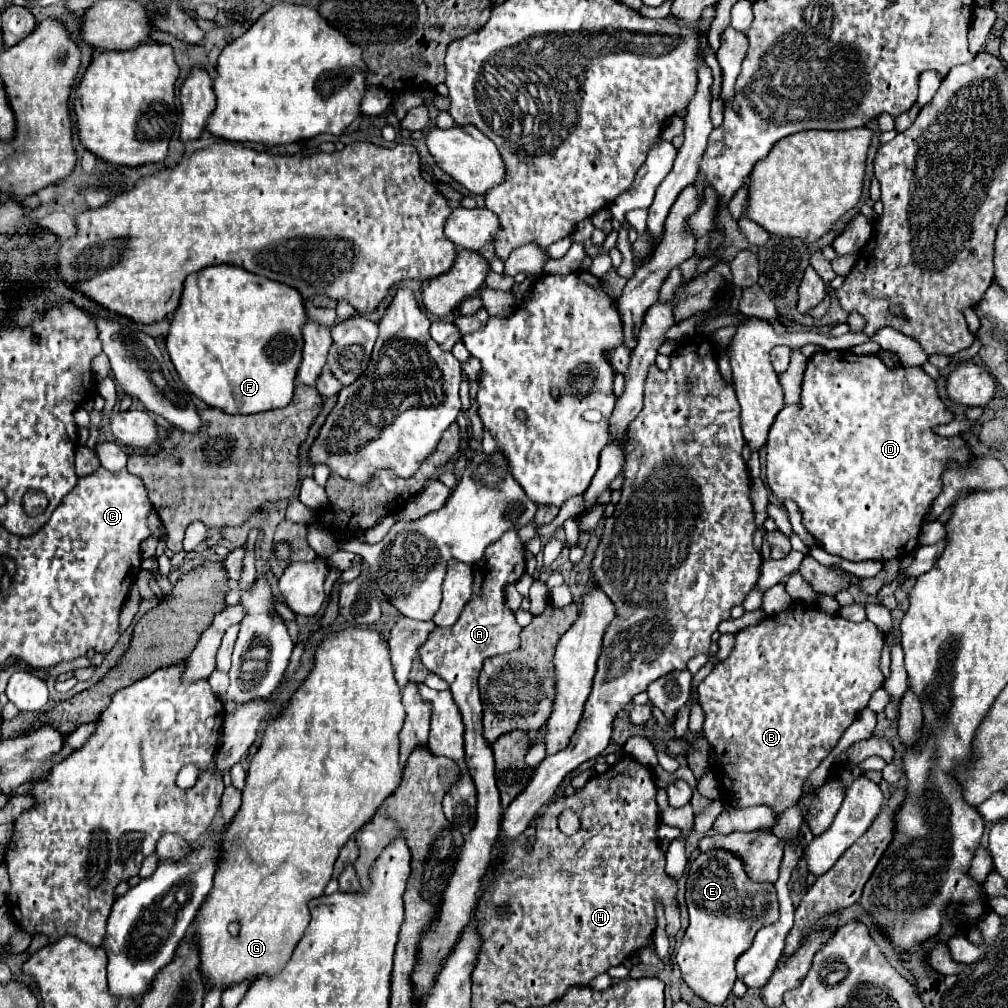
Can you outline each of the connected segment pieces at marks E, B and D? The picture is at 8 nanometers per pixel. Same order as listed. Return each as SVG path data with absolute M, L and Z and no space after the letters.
M727 850L701 852L687 874L689 928L677 950L677 964L689 988L709 1004L723 1004L737 980L735 960L751 946L759 928L779 920L779 900L775 886L751 882L743 862Z
M793 604L789 606L785 612L777 614L777 616L769 616L767 620L759 622L757 626L749 626L743 628L737 638L735 638L735 648L729 654L727 660L715 664L715 668L711 670L711 674L699 684L697 692L699 692L699 700L701 706L705 710L705 724L703 724L703 732L707 742L713 746L715 750L715 772L721 778L723 790L737 798L737 806L745 808L745 806L757 806L757 804L769 804L773 806L773 810L777 814L781 814L785 808L793 806L795 800L801 796L803 784L807 782L809 774L821 764L821 760L825 760L829 756L829 752L837 746L839 738L843 736L843 732L851 726L851 722L857 718L857 714L867 706L871 694L881 688L881 684L885 682L885 676L879 670L879 656L881 650L885 646L885 634L869 620L863 622L849 622L841 616L831 616L821 612L815 606L805 606L805 604Z
M815 352L809 360L807 360L807 370L803 376L803 386L801 386L801 398L799 404L795 406L785 406L771 430L769 430L769 438L767 438L767 482L771 492L775 494L775 498L779 502L785 500L793 500L805 518L805 528L813 534L813 538L817 540L817 544L827 550L829 554L853 560L853 562L861 562L861 560L877 560L877 562L887 562L893 558L905 558L909 556L917 544L919 544L919 532L921 526L925 522L925 516L931 510L933 500L941 494L943 490L943 474L947 472L949 464L969 464L975 456L971 452L971 446L961 438L961 436L951 436L951 438L943 438L939 434L935 434L935 428L939 424L949 424L955 420L955 414L945 406L945 402L939 398L939 390L937 384L931 376L927 376L927 372L919 366L903 366L897 364L893 368L889 368L879 354L871 354L871 356L855 356L851 352Z

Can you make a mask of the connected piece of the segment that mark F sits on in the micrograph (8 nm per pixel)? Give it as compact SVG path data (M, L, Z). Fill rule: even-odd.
M219 264L219 266L209 266L205 270L199 270L195 274L191 274L185 282L183 288L183 296L181 296L181 304L175 310L175 316L171 320L171 328L167 334L167 352L171 356L173 366L179 372L179 378L183 380L183 384L197 396L201 398L207 406L211 408L219 408L225 410L227 414L255 414L255 412L265 412L265 410L275 410L275 408L283 408L291 402L293 398L293 382L299 370L299 362L301 362L301 354L303 354L303 326L307 324L307 312L305 312L305 302L303 296L297 290L291 290L291 286L283 286L281 282L271 282L263 276L251 274L247 270L243 270L241 266L231 266L231 264Z

